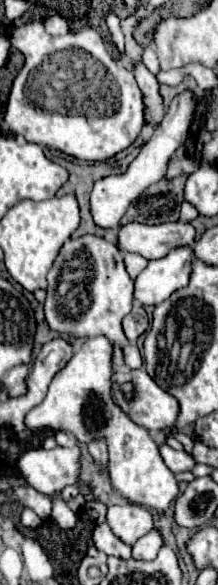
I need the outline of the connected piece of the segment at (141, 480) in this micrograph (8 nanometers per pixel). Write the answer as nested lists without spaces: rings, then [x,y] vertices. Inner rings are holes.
[[[104,336],[98,338],[88,338],[70,358],[70,362],[54,376],[46,398],[42,400],[42,404],[38,404],[36,408],[32,408],[26,416],[26,426],[30,430],[38,430],[38,428],[54,428],[54,430],[64,430],[70,432],[74,438],[78,438],[80,442],[88,442],[94,440],[98,436],[106,438],[108,444],[108,454],[110,454],[110,464],[108,464],[108,474],[110,474],[110,484],[116,492],[120,492],[126,500],[146,506],[146,508],[154,508],[158,512],[164,512],[170,502],[178,496],[178,482],[174,478],[174,474],[168,470],[168,466],[164,464],[156,442],[148,436],[146,428],[134,424],[112,400],[110,396],[110,388],[112,388],[112,342],[106,340]]]

